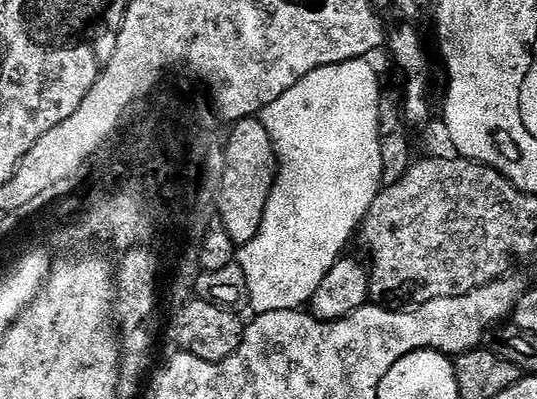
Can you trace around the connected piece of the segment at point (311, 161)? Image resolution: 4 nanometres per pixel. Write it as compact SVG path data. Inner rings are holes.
M352 59L343 61L335 65L321 67L313 75L303 77L299 85L287 89L279 101L271 101L267 109L263 109L259 116L263 126L273 142L273 152L277 155L277 180L273 182L271 197L267 197L267 209L263 213L263 225L259 225L259 233L250 243L244 244L238 250L235 259L240 263L243 273L247 273L247 289L249 297L248 306L254 307L257 315L263 313L275 313L276 311L296 311L304 308L312 300L315 289L319 289L319 281L327 277L327 273L337 264L338 259L342 258L345 246L349 243L349 238L358 234L360 225L365 220L365 215L371 209L375 197L381 192L383 186L381 181L381 170L383 169L383 157L379 153L379 105L383 88L377 80L377 71L365 59Z

